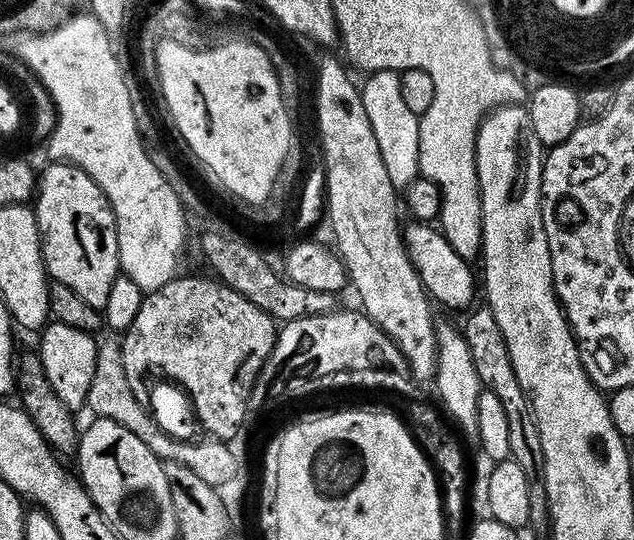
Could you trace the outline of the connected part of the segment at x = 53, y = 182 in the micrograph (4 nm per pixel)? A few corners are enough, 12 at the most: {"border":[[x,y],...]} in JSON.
{"border":[[51,161],[33,199],[54,282],[103,309],[121,274],[113,209]]}

